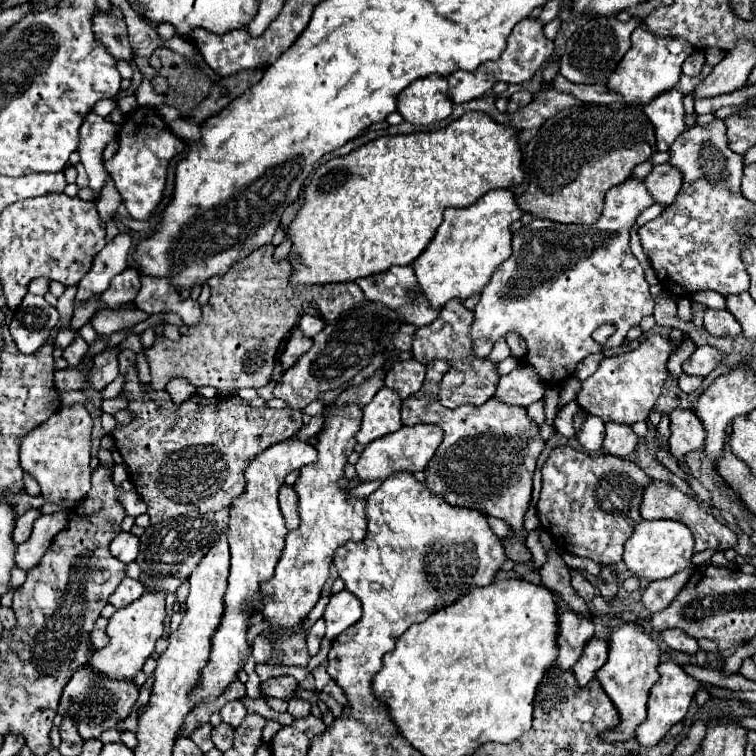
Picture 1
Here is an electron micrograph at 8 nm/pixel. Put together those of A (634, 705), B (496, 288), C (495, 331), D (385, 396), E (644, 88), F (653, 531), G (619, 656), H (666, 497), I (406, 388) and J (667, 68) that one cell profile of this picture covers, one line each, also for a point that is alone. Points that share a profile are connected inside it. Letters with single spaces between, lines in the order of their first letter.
A G
B C
D
E J
F
H
I

